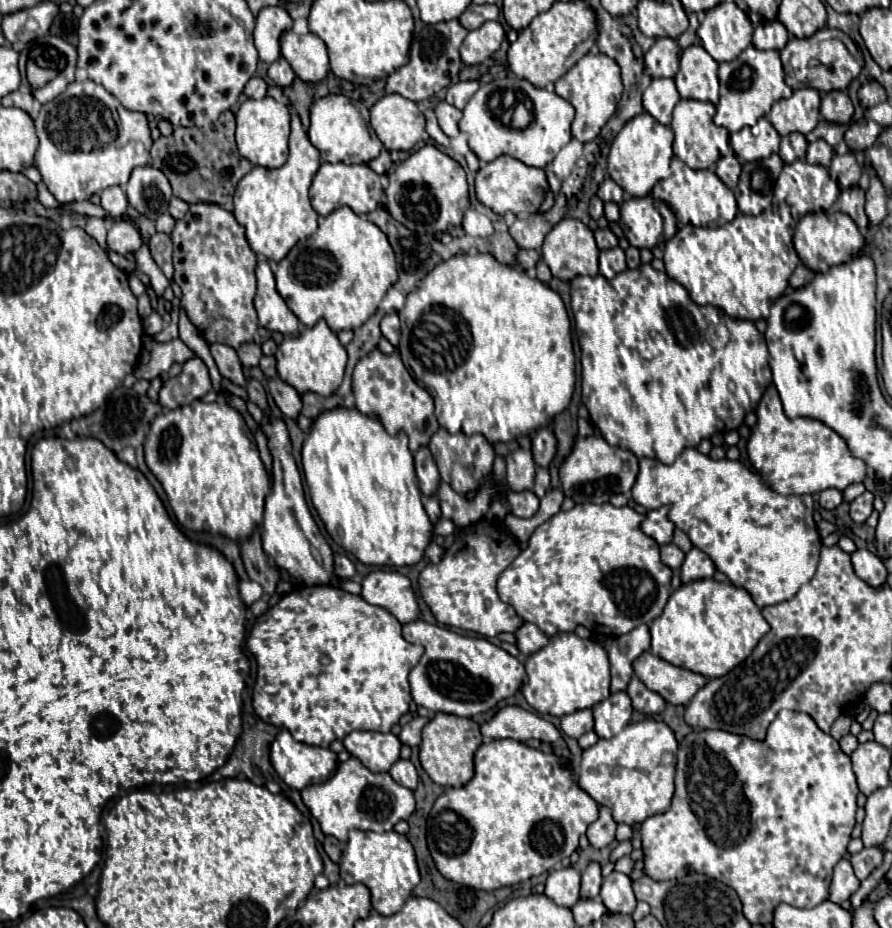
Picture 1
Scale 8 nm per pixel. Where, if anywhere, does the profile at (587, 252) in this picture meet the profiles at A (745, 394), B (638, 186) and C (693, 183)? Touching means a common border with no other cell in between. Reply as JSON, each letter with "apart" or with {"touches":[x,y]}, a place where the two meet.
{"A":{"touches":[584,275]},"B":"apart","C":"apart"}

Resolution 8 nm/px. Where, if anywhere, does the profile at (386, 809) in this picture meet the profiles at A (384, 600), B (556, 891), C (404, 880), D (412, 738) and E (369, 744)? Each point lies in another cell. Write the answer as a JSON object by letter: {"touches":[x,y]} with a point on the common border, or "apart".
{"A":"apart","B":"apart","C":{"touches":[365,831]},"D":"apart","E":{"touches":[366,766]}}

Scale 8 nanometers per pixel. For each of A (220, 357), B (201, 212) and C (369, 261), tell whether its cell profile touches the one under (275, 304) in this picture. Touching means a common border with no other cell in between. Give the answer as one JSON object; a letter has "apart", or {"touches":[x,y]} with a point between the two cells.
{"A":"apart","B":{"touches":[255,293]},"C":{"touches":[284,299]}}

